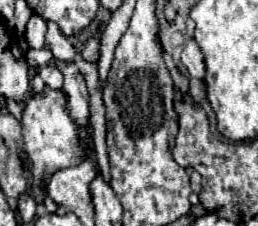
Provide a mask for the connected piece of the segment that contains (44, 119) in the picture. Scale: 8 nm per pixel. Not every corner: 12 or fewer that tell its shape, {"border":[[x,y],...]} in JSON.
{"border":[[62,89],[24,103],[32,197],[82,159],[80,127]]}

